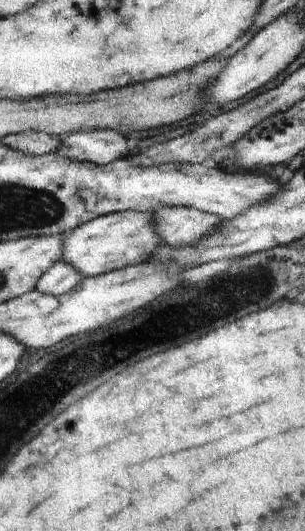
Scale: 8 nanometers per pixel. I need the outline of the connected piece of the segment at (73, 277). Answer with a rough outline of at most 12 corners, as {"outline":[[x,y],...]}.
{"outline":[[61,261],[44,274],[38,289],[62,296],[86,275]]}

